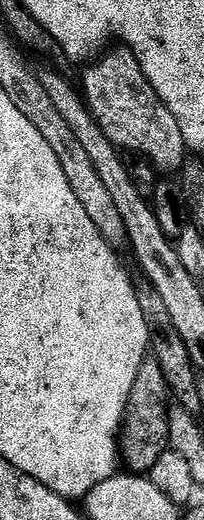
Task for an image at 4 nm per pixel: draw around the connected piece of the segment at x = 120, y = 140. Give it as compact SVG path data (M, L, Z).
M124 47L110 48L102 52L86 69L89 70L79 85L85 103L99 123L103 135L107 135L107 139L111 139L111 143L126 154L138 153L138 158L149 162L162 174L180 174L187 160L183 131L179 131L175 115L171 115L159 95L155 95L133 52Z

